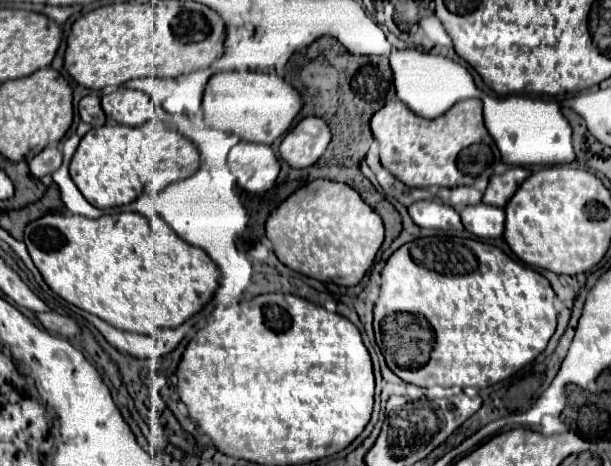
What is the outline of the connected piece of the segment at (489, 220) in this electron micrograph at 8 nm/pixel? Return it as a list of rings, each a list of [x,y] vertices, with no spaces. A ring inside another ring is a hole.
[[[485,203],[469,205],[461,213],[465,229],[483,239],[495,239],[503,235],[505,229],[505,211],[499,207],[489,207]]]

